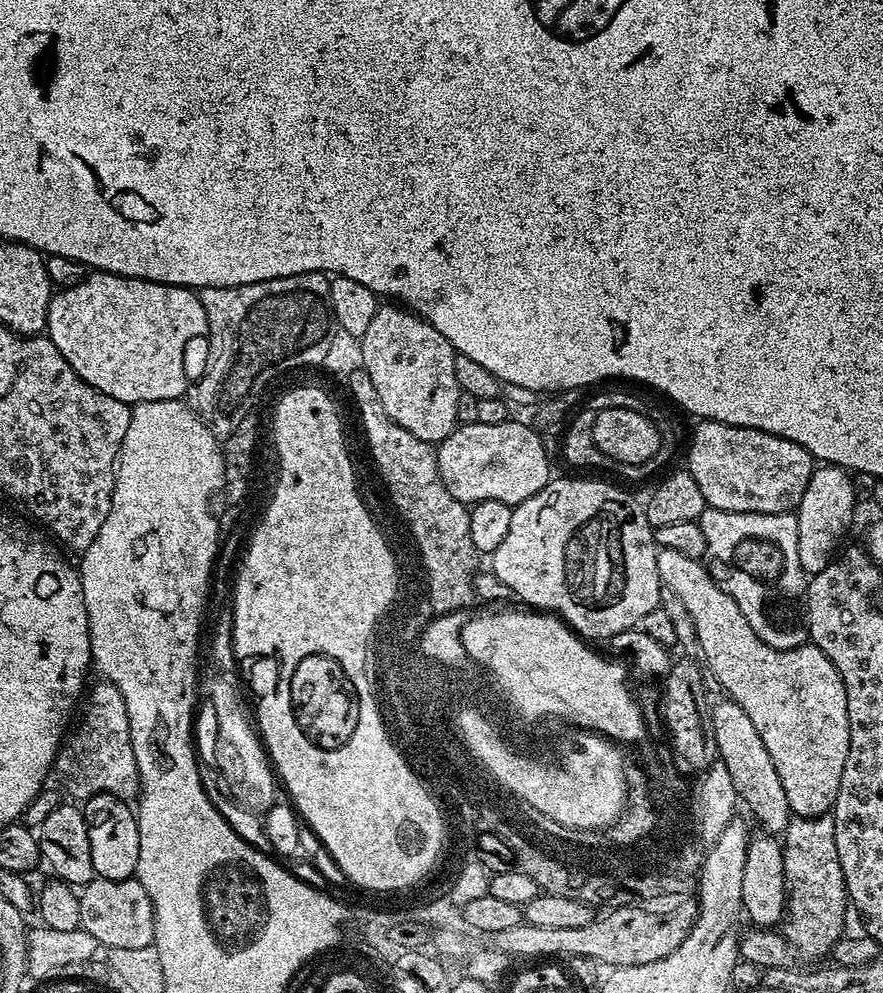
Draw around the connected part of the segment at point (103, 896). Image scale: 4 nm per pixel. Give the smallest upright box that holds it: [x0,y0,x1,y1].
[79,879,156,949]

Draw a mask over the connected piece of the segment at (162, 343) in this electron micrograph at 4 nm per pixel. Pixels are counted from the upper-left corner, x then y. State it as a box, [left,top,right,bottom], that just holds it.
[46,270,208,406]

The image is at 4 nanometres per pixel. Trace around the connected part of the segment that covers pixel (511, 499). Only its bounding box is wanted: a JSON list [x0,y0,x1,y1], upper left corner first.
[436,418,553,506]

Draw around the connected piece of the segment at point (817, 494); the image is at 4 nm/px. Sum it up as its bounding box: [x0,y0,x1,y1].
[794,464,856,577]

